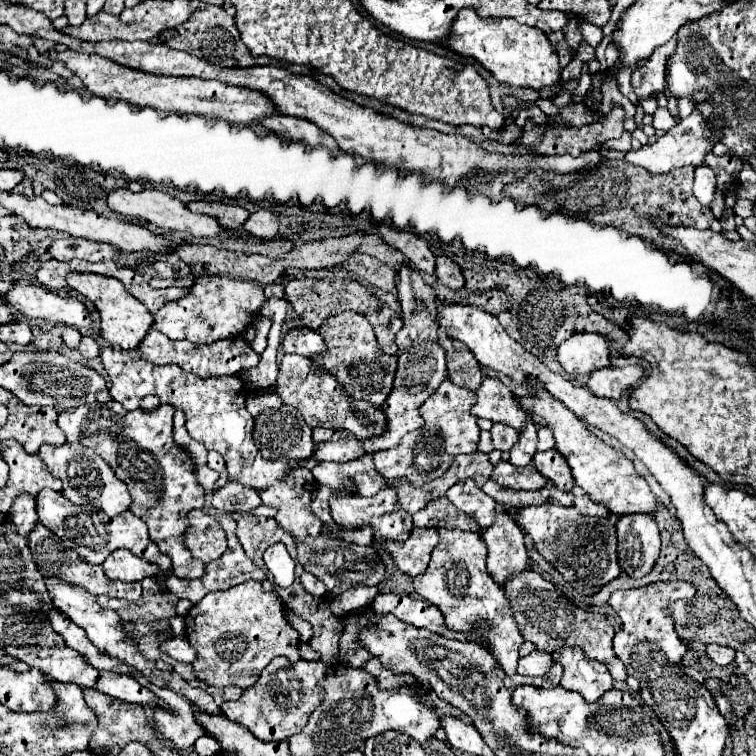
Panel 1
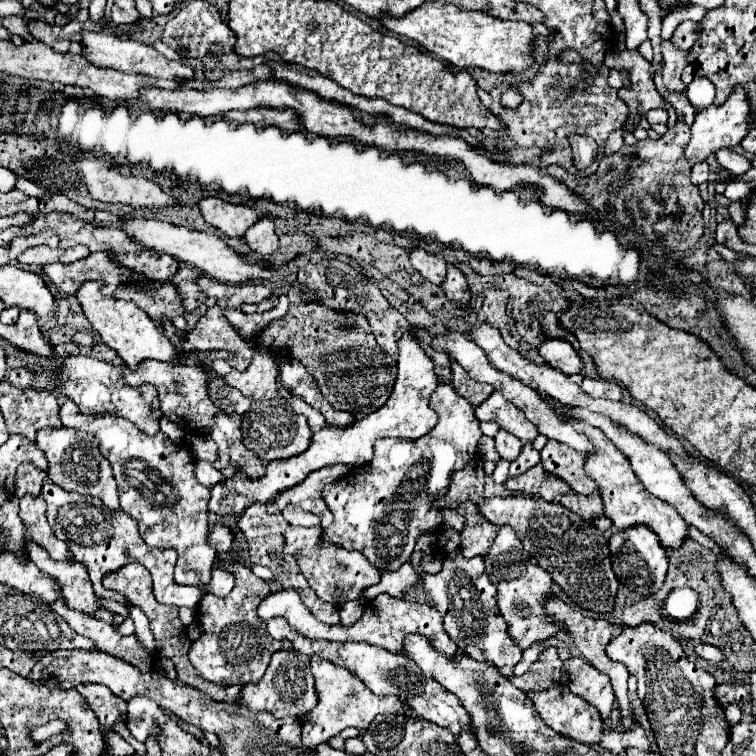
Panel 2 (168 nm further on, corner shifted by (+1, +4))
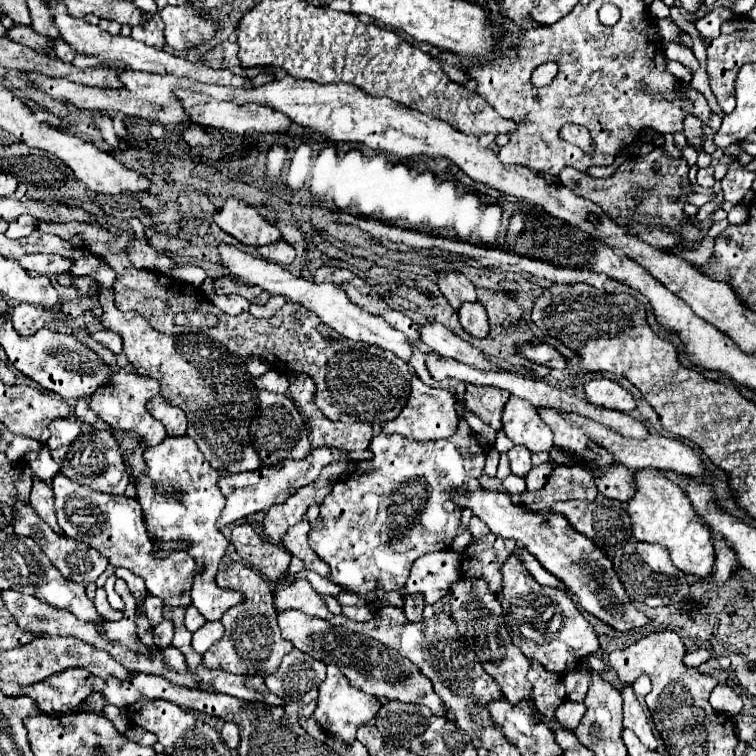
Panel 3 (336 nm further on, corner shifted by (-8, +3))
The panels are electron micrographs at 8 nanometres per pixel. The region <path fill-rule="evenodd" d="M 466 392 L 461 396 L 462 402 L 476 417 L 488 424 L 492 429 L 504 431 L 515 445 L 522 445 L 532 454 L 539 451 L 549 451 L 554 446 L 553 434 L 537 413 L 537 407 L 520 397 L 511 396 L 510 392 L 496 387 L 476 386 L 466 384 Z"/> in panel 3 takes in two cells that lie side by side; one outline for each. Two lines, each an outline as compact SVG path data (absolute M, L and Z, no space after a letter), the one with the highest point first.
M466 384L466 392L461 396L462 402L476 417L492 429L502 429L501 415L510 392L496 387Z
M509 397L501 415L502 431L515 445L522 445L532 454L549 451L554 446L553 434L537 413L537 407L520 397Z

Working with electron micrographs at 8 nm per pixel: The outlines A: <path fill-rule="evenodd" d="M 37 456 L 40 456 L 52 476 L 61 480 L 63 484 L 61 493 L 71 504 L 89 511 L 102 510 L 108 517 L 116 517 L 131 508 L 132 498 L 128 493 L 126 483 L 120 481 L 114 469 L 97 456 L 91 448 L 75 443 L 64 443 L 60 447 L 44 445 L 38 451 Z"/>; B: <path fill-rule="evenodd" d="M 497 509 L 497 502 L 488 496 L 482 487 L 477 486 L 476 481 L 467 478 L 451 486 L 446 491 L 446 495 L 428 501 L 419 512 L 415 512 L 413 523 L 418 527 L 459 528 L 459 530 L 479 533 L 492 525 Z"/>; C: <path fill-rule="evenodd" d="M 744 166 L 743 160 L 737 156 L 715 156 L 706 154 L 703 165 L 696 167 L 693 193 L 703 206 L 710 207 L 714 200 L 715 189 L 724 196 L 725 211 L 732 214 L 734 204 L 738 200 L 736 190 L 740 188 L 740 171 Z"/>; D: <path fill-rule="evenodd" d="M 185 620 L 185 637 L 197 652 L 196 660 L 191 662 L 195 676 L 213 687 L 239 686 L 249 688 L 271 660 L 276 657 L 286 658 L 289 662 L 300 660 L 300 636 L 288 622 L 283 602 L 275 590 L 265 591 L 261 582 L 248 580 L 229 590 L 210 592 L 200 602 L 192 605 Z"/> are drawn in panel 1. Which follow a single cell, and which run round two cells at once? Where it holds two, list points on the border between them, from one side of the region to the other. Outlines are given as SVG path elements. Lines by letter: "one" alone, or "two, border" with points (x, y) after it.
A: one
B: two, border (444, 495), (460, 510), (467, 513), (481, 530)
C: two, border (703, 165), (707, 165), (714, 173), (716, 188)
D: one

